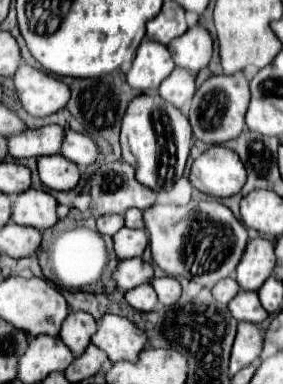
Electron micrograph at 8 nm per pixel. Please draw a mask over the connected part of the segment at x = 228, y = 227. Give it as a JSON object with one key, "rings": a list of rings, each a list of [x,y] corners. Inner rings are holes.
{"rings":[[[200,200],[198,208],[194,204],[176,206],[156,202],[144,210],[144,226],[150,234],[154,264],[158,264],[168,276],[174,278],[202,276],[202,286],[208,288],[236,272],[248,242],[246,228],[220,200]]]}

